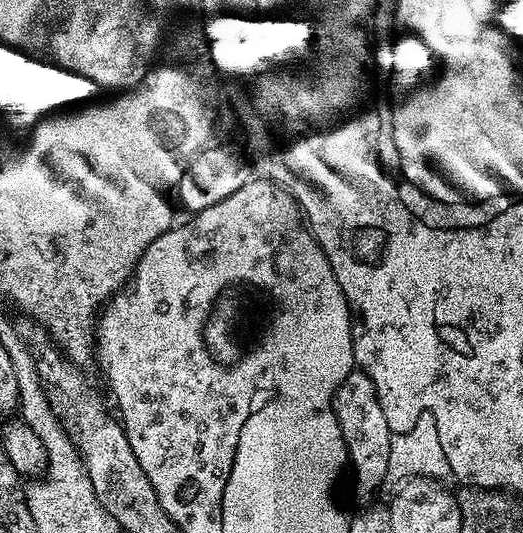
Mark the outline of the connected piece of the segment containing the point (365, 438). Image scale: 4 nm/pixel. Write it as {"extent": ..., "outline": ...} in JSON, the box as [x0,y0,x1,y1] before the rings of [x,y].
{"extent":[332,369,392,496],"outline":[[[353,369],[332,393],[332,412],[339,424],[356,490],[360,495],[368,496],[385,483],[392,433],[386,423],[386,414],[378,402],[376,387],[363,369]]]}

